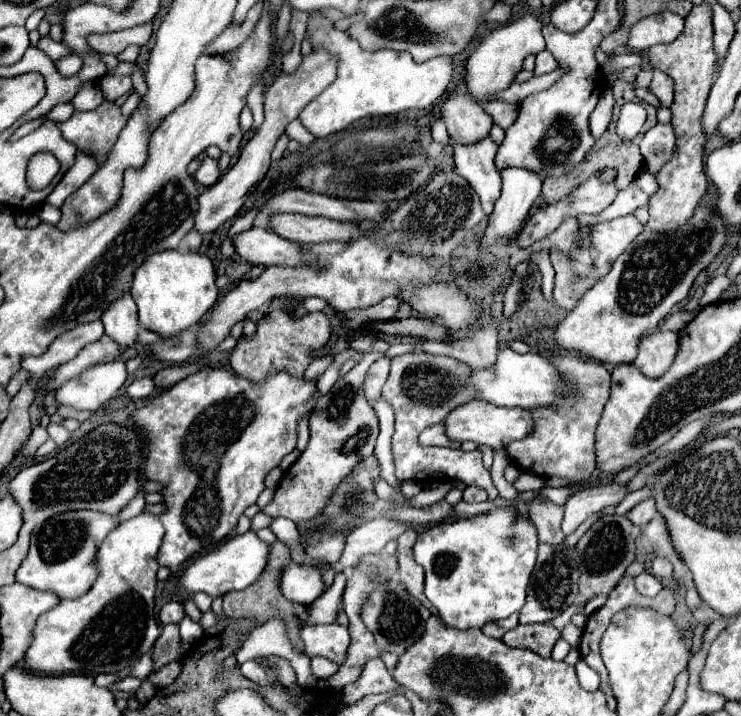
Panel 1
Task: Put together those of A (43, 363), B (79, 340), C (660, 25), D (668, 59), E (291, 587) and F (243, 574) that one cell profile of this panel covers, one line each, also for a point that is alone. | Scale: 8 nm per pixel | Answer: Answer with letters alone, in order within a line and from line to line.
A B
C
D
E
F

